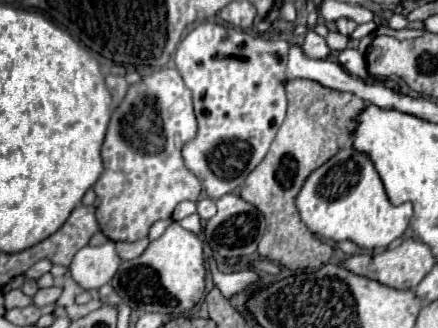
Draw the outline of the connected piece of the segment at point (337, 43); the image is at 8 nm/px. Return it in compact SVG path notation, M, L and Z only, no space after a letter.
M330 32L330 34L326 36L326 42L328 42L330 48L334 48L334 50L344 50L344 48L348 48L348 38L346 38L344 34L340 34L340 32Z

